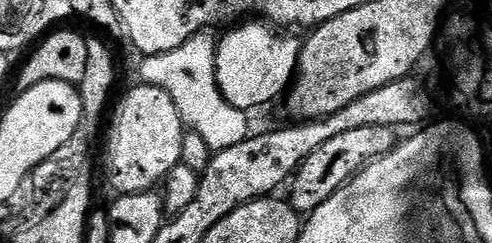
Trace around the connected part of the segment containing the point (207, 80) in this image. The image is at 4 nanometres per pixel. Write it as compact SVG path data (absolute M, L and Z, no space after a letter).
M210 33L194 34L181 48L164 54L153 54L142 59L139 74L148 86L157 86L169 96L173 96L173 104L177 104L177 112L184 123L194 133L199 134L209 144L211 151L224 150L233 144L241 144L248 137L248 115L244 110L233 108L223 98L215 79L215 47Z

